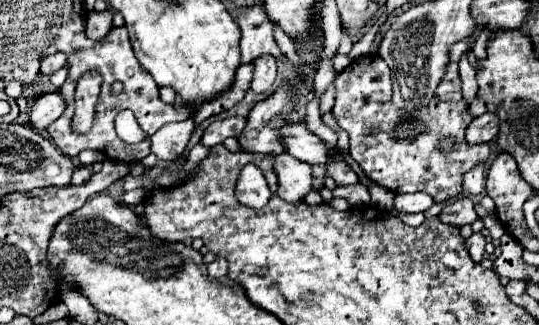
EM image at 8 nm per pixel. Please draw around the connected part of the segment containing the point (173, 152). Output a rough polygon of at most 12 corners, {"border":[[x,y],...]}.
{"border":[[193,120],[165,124],[151,136],[151,152],[179,160],[191,138]]}

